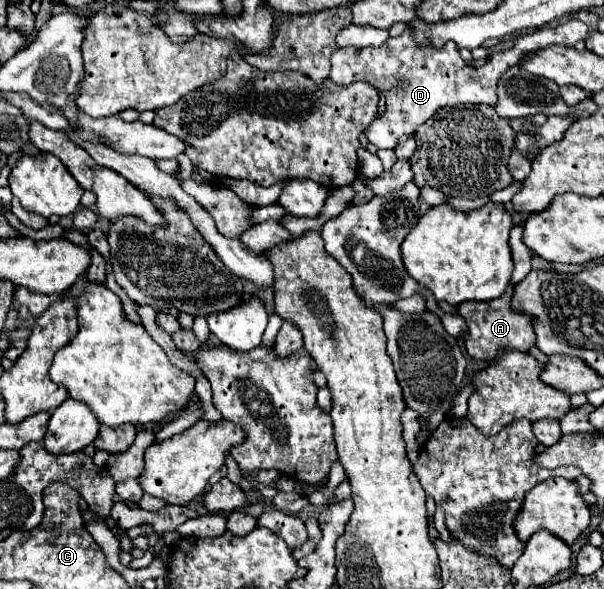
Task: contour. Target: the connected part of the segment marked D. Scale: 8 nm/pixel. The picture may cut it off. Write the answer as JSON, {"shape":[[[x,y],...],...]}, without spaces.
{"shape":[[[576,18],[566,24],[558,24],[554,28],[544,26],[532,34],[522,36],[512,50],[498,52],[486,60],[482,68],[470,68],[454,42],[446,42],[440,50],[434,46],[416,46],[412,28],[406,28],[402,36],[388,38],[388,42],[380,48],[338,48],[332,54],[332,72],[330,80],[340,86],[348,86],[356,80],[366,80],[382,90],[386,96],[386,112],[374,120],[364,132],[368,140],[378,148],[396,148],[400,136],[414,134],[414,128],[424,124],[438,108],[458,106],[458,104],[490,104],[494,106],[498,100],[496,88],[504,72],[512,66],[518,66],[524,60],[524,54],[534,54],[540,48],[548,46],[566,46],[574,48],[576,42],[588,38],[588,26]]]}

